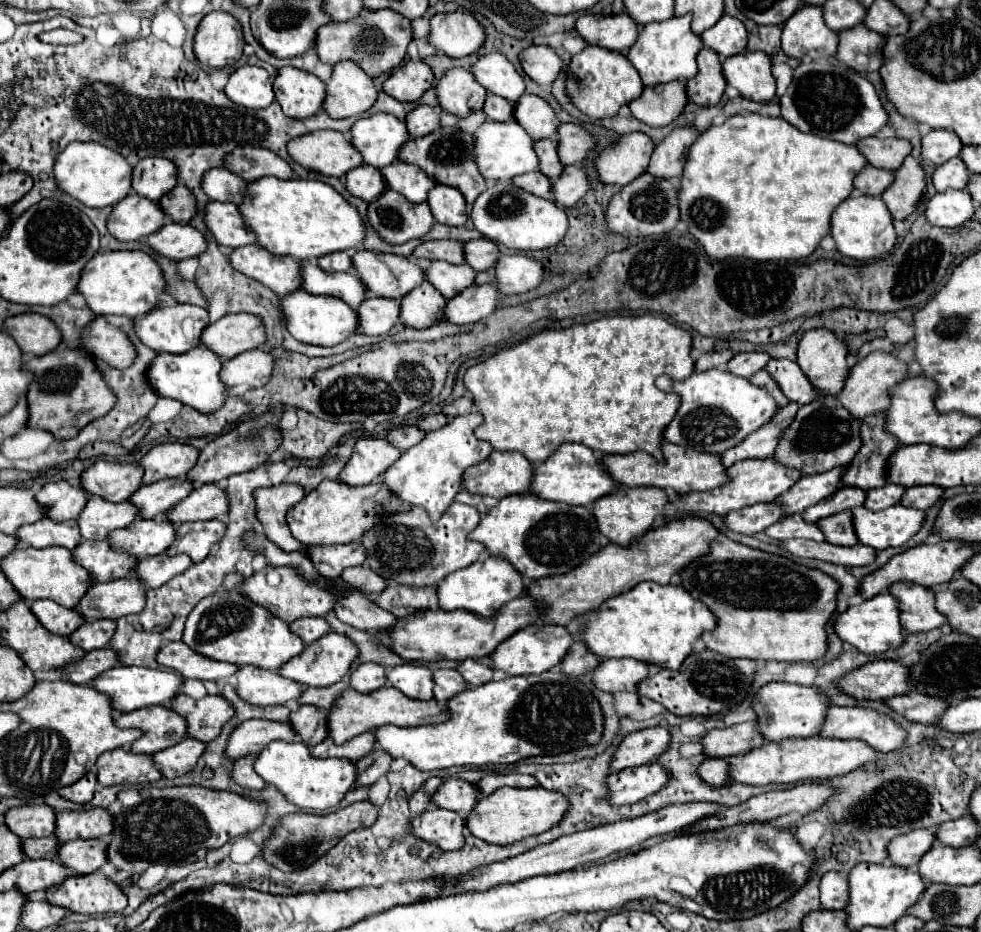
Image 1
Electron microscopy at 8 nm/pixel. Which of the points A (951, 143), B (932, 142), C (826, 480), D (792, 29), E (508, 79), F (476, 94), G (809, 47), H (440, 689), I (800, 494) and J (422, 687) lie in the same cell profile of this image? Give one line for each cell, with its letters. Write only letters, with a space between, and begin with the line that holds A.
A B
C I
D G
E
F
H
J

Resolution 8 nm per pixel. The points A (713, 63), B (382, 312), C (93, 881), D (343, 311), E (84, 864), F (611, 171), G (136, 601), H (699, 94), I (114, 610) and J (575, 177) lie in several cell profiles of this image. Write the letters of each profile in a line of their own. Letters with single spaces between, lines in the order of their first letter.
A H
B
C
D
E
F
G I
J

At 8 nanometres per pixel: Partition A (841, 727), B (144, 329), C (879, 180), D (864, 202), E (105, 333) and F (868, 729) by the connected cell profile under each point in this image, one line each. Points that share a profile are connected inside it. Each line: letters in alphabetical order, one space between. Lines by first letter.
A F
B
C
D
E

